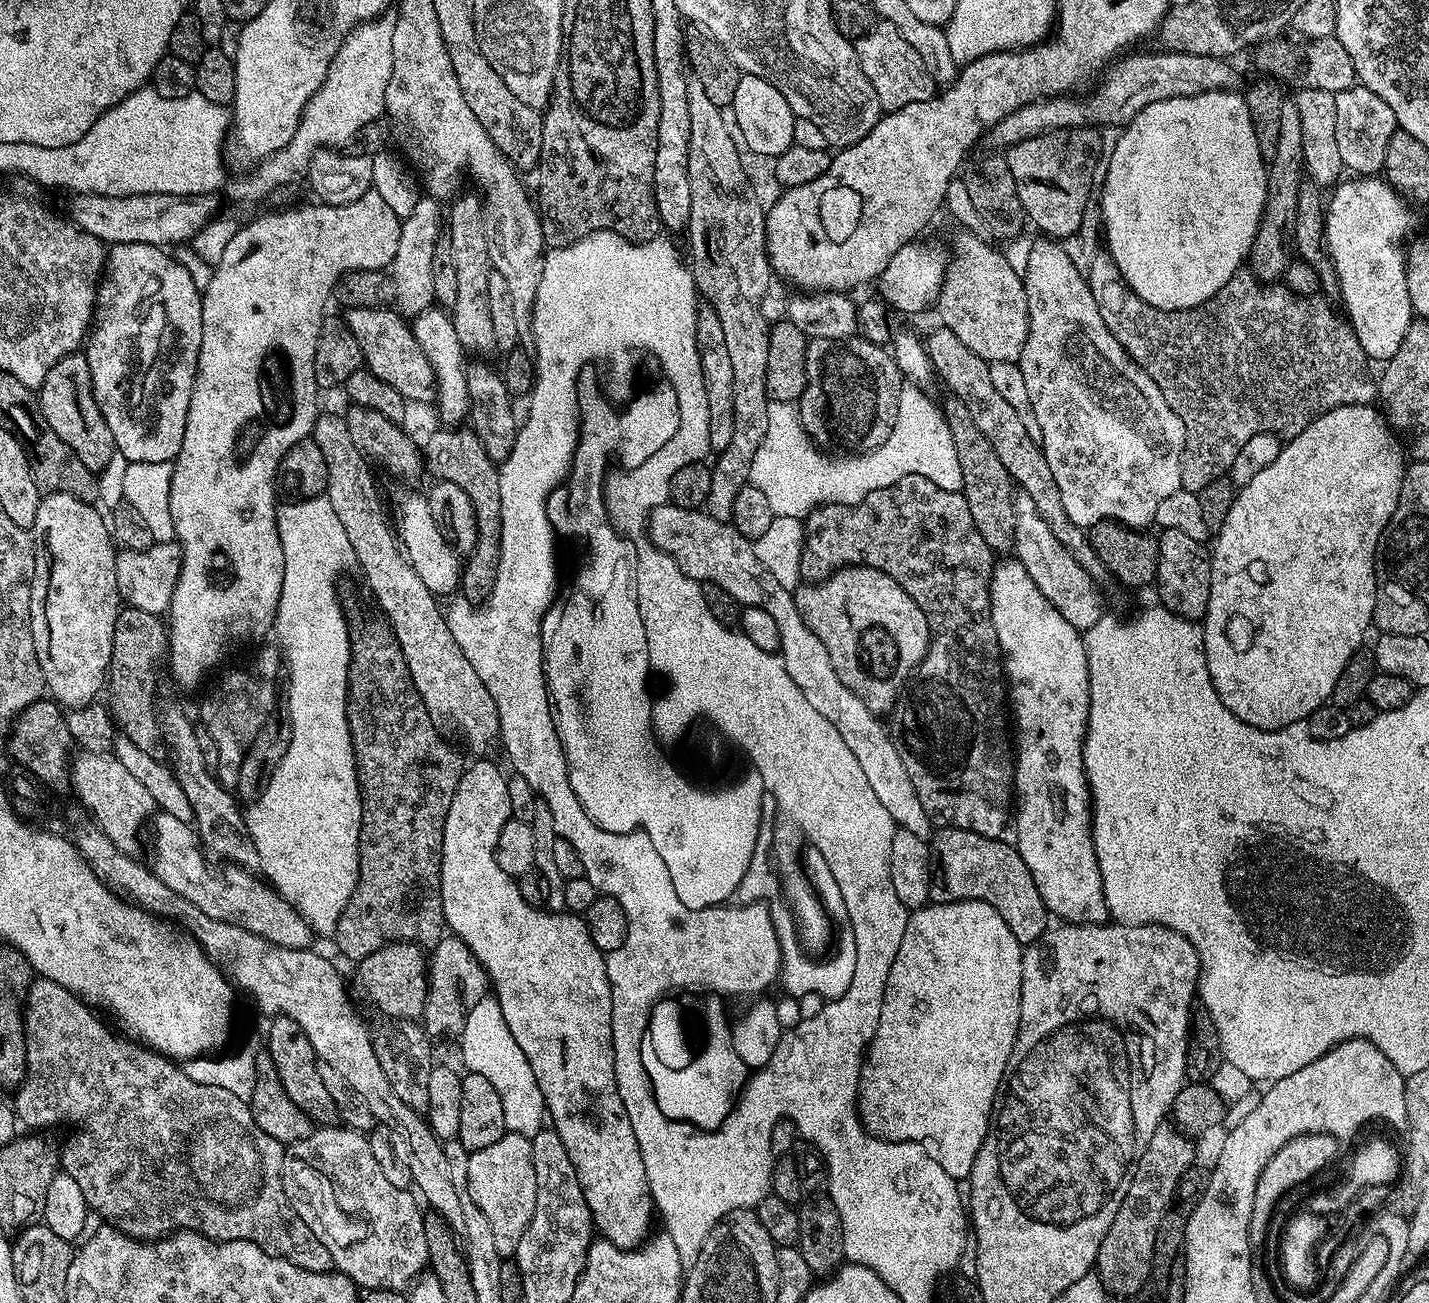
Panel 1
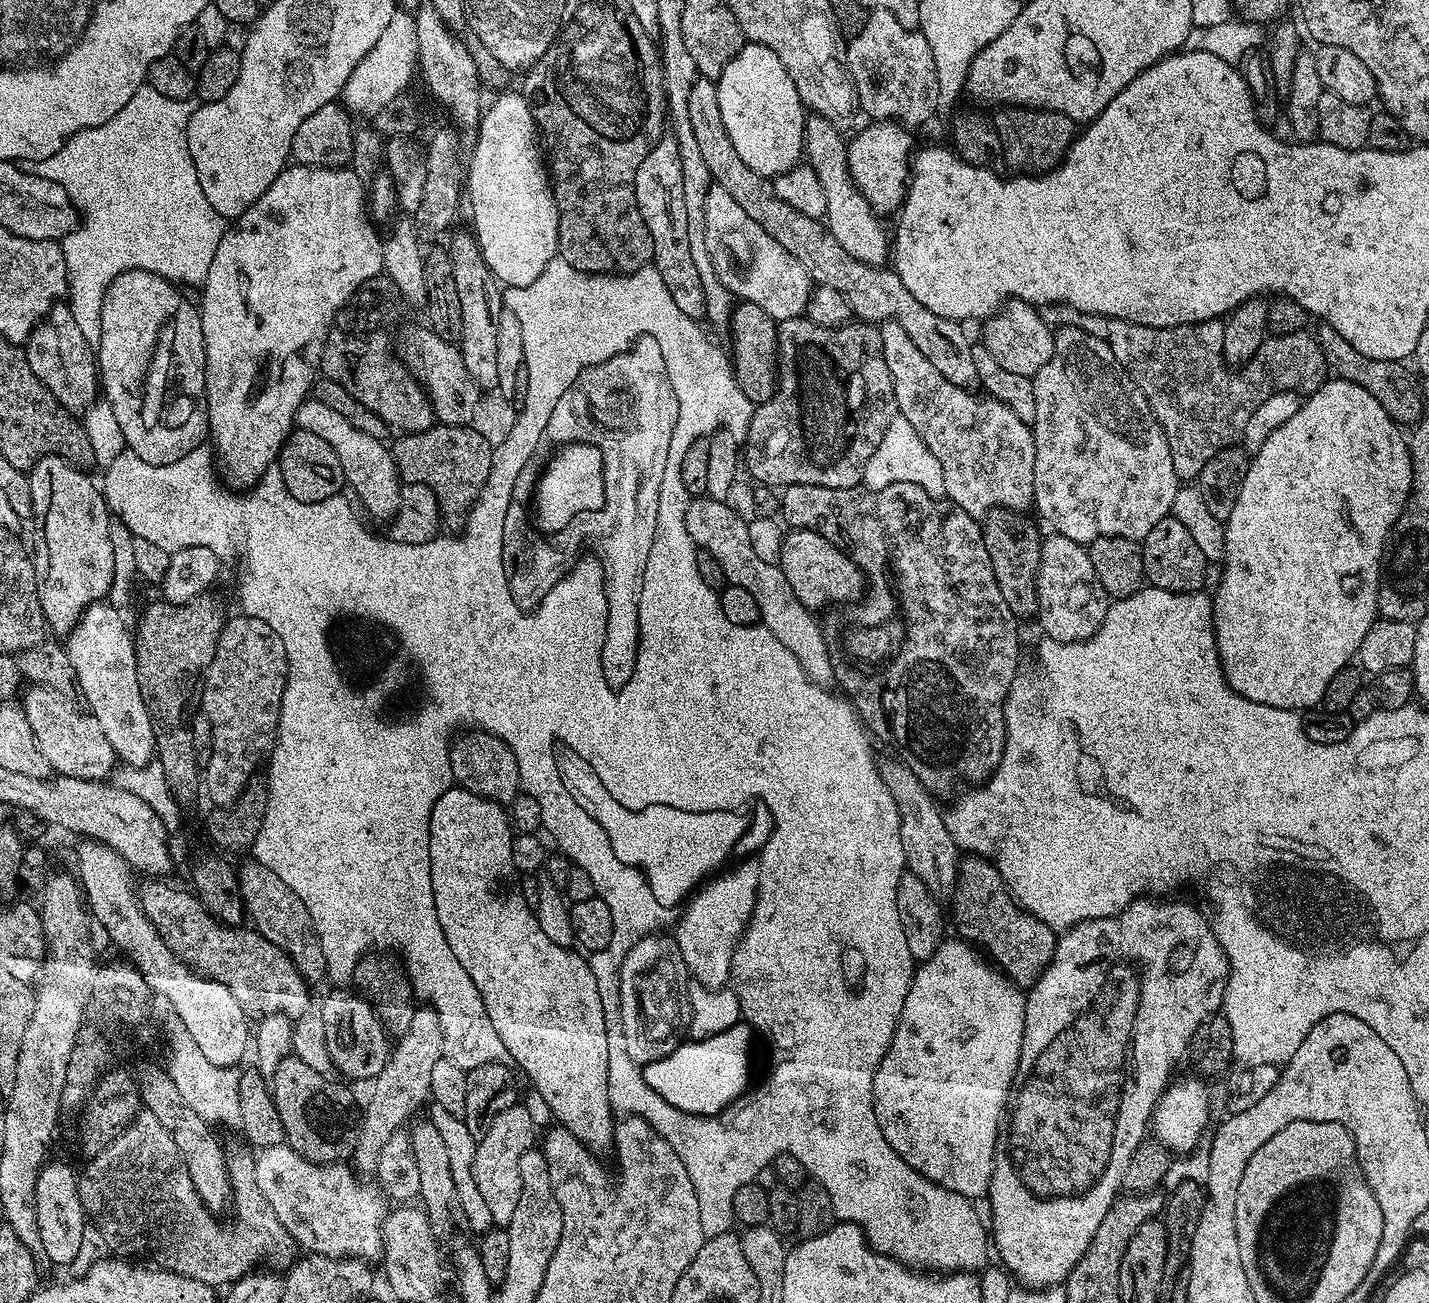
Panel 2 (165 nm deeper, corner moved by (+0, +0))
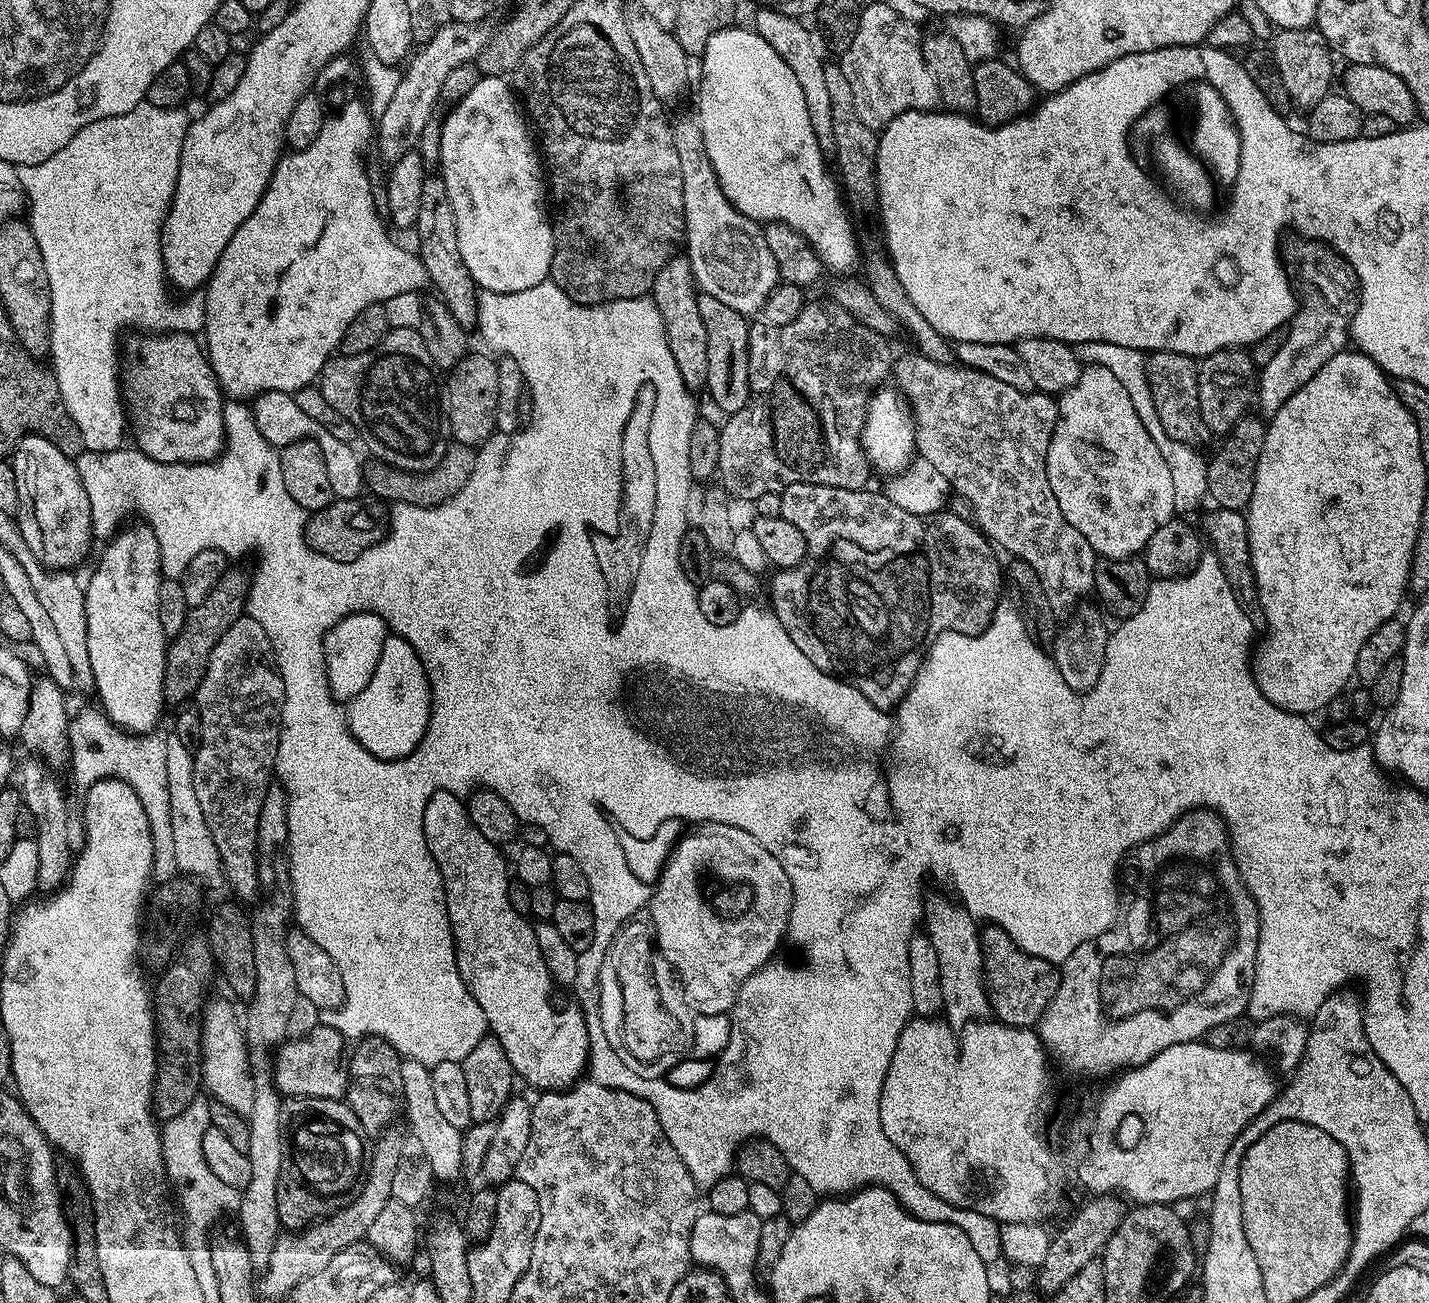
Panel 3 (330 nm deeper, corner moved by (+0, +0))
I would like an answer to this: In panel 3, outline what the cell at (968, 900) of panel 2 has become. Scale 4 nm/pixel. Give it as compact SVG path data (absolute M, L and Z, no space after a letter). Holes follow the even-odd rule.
M988 926L985 929L980 932L980 949L984 959L984 986L991 1015L999 1023L1009 1024L1012 1028L1039 1025L1046 1006L1060 985L1057 969L1042 958L1026 954L1000 928Z

